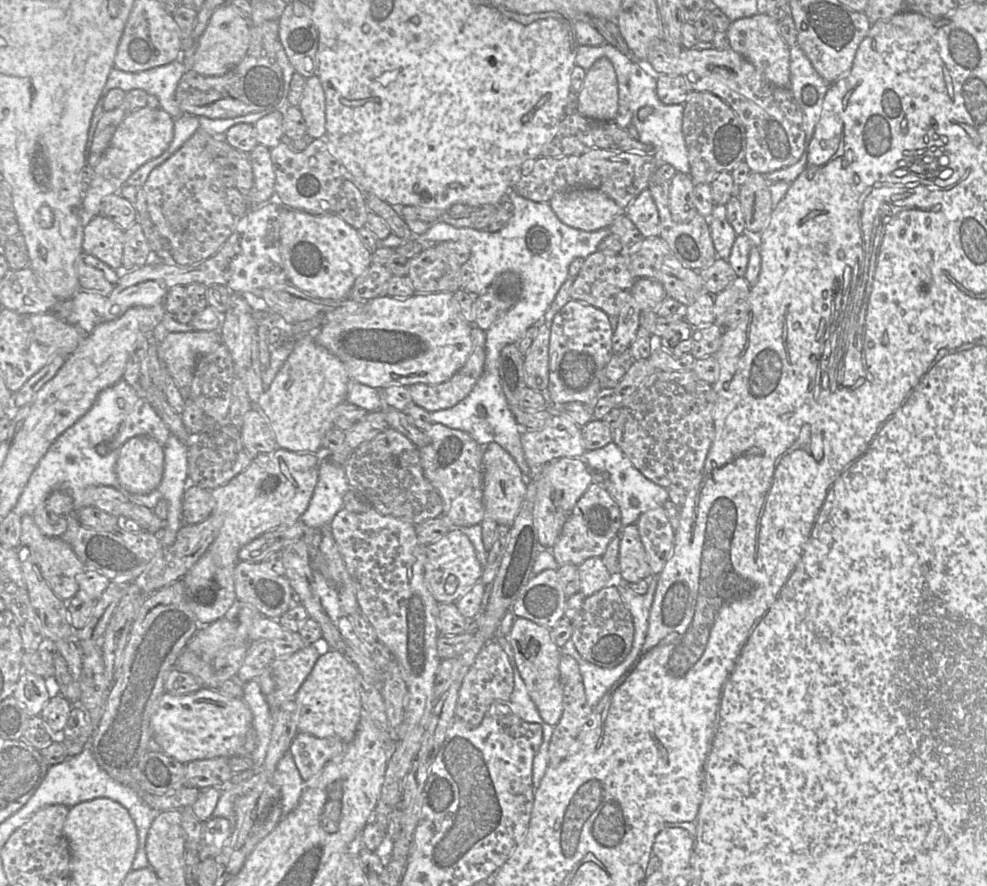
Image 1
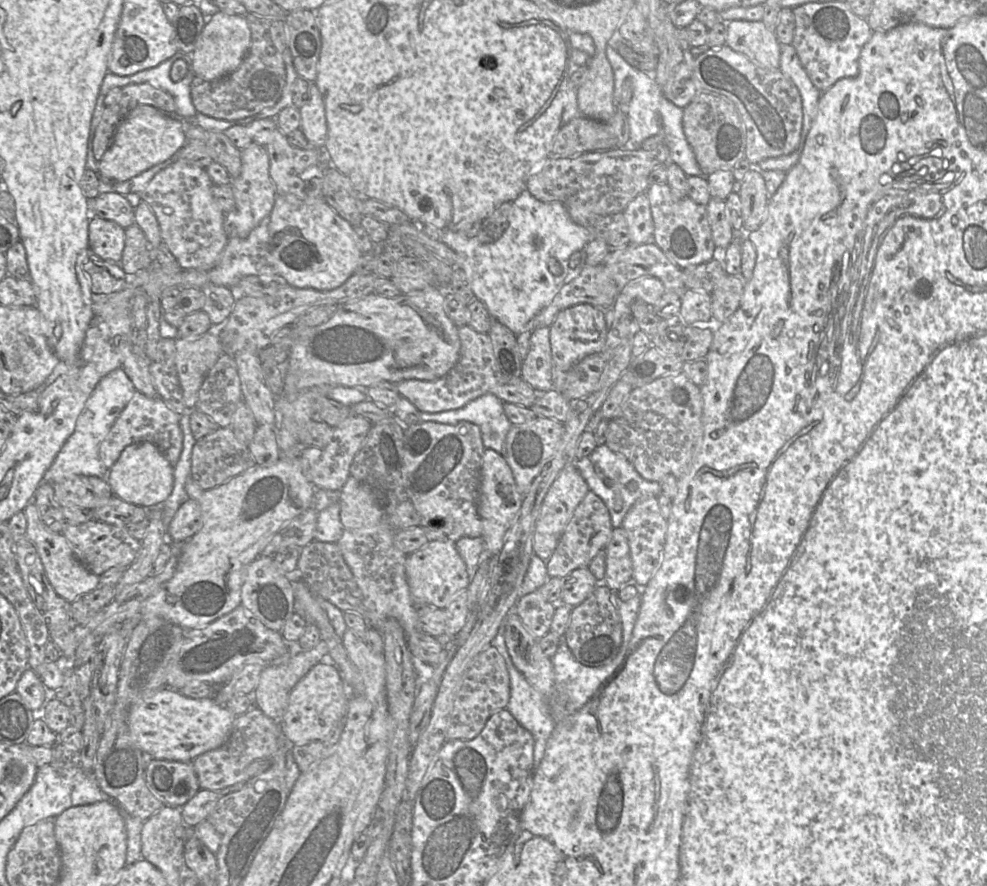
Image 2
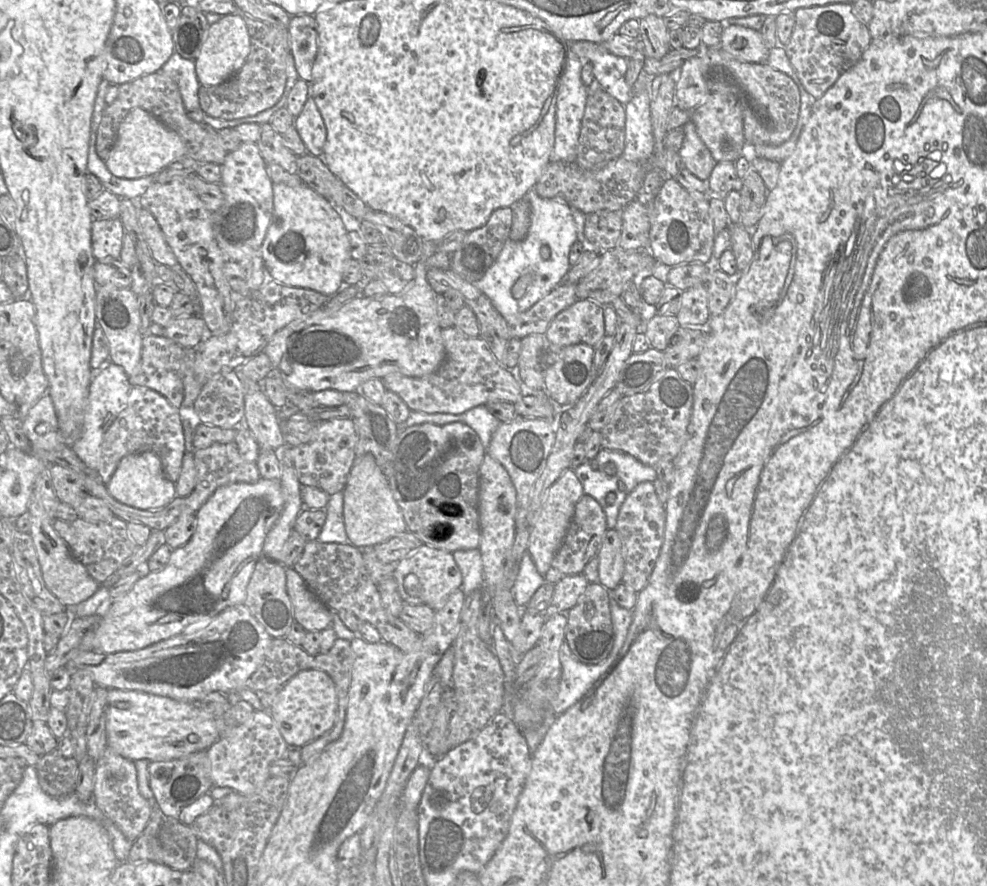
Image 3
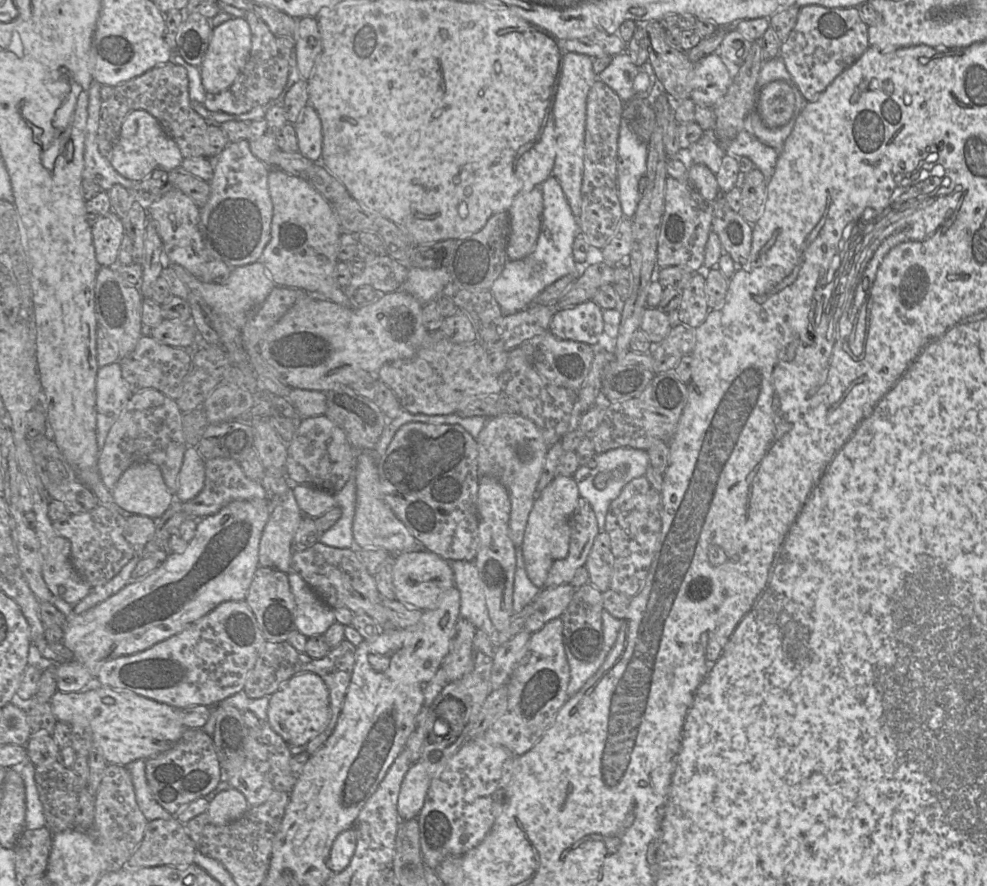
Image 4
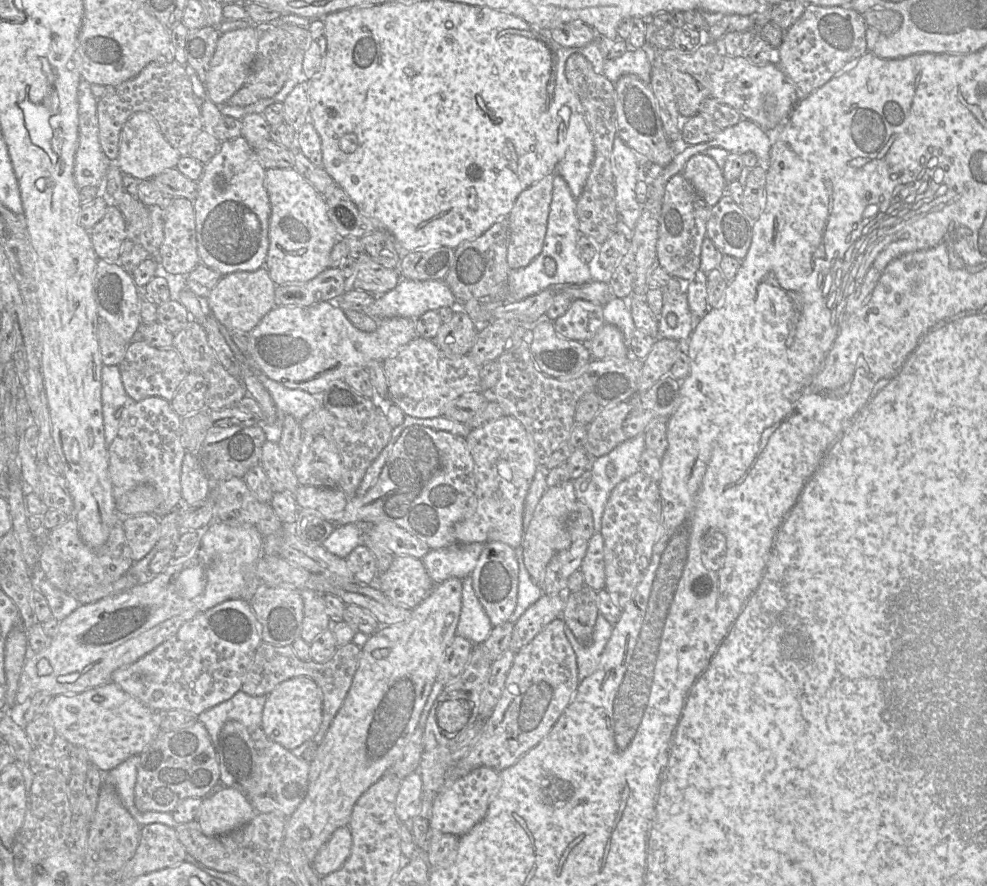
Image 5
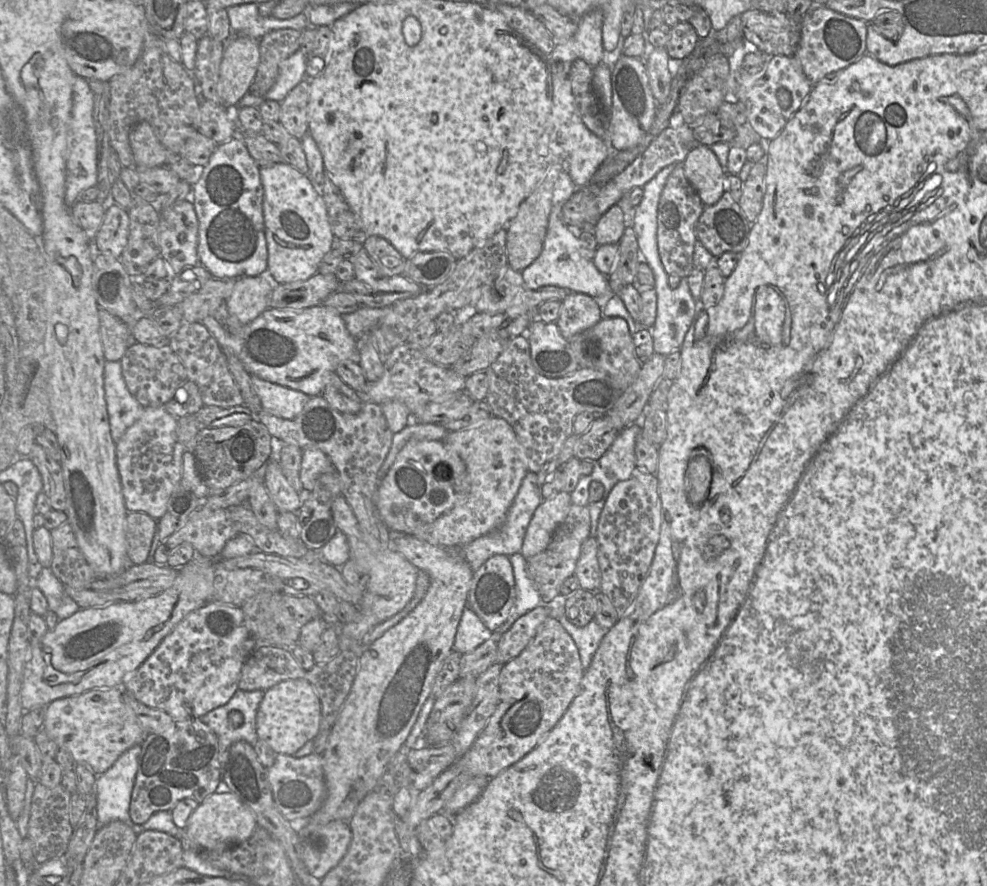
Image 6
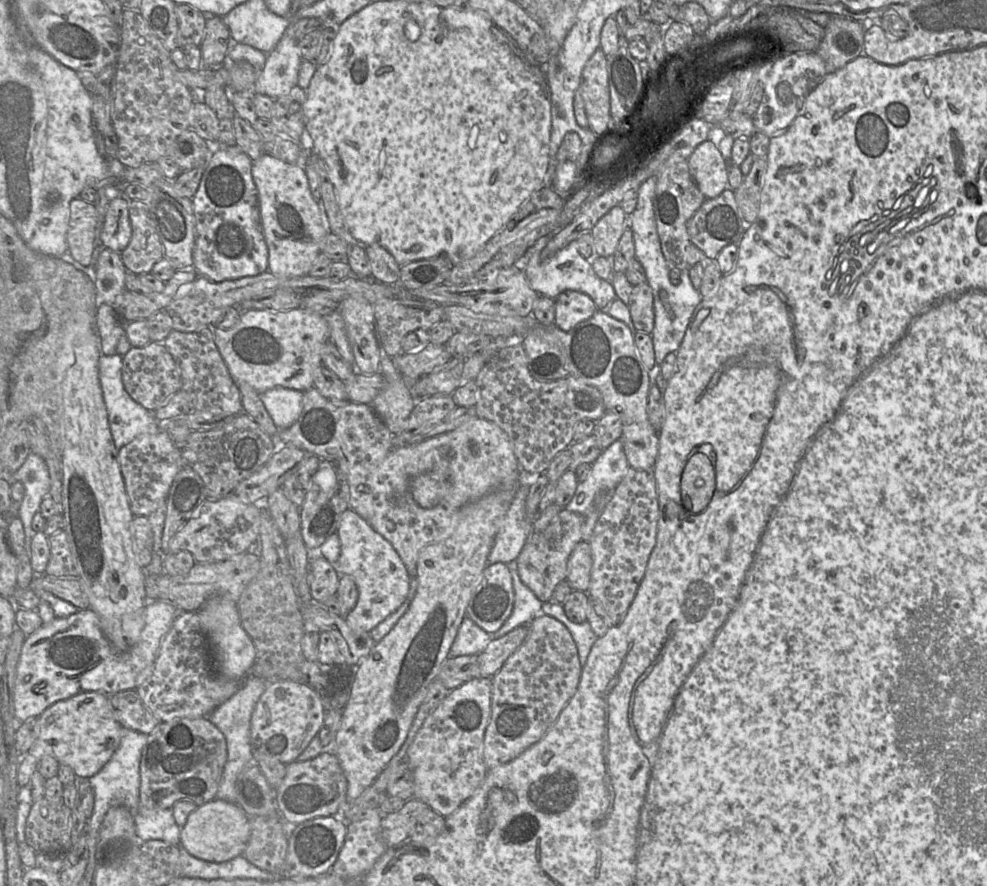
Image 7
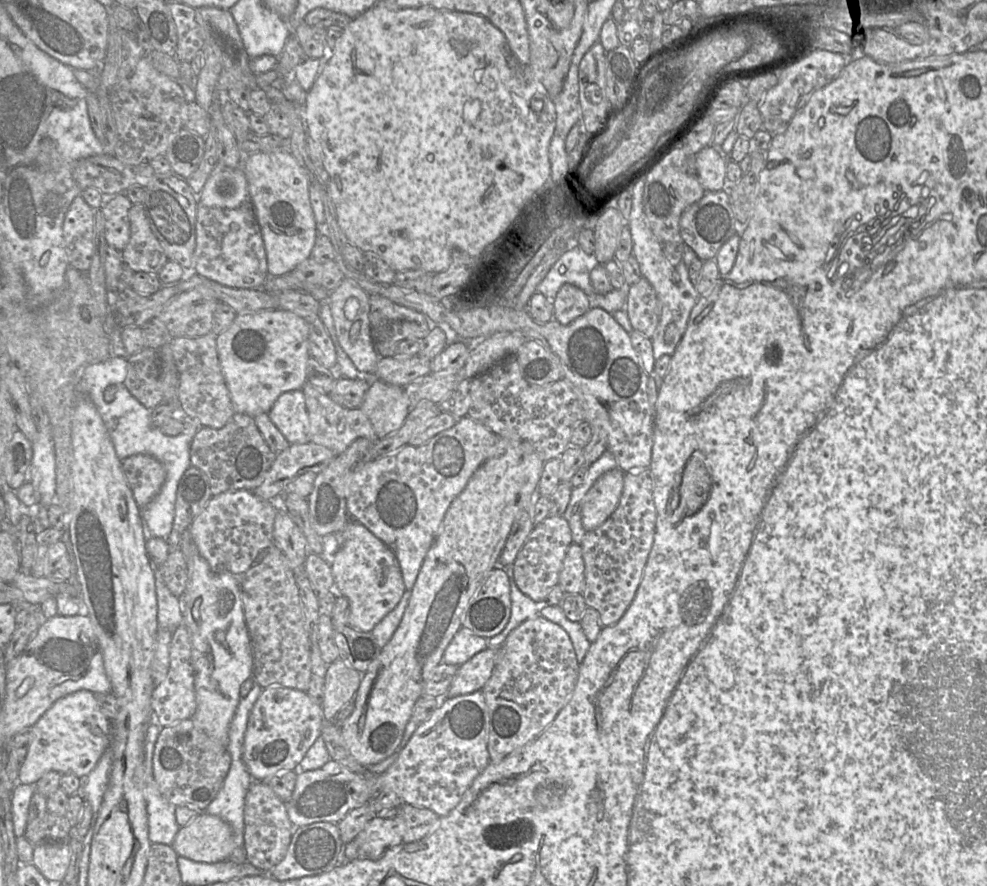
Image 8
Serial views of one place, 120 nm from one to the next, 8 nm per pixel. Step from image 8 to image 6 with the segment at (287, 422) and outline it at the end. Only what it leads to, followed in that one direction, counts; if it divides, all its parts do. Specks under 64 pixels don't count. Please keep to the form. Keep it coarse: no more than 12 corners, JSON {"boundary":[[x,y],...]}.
{"boundary":[[251,381],[263,410],[296,418],[311,399],[301,391]]}

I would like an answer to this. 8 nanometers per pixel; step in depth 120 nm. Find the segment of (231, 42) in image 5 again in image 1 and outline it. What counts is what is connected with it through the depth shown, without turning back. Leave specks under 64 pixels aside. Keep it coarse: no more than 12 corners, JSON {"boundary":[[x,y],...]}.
{"boundary":[[229,2],[210,17],[192,69],[219,76],[250,45],[250,23]]}

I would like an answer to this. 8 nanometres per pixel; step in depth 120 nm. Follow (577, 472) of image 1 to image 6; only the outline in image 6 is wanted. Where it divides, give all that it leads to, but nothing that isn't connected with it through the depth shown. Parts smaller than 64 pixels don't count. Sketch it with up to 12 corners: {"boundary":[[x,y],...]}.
{"boundary":[[563,490],[536,508],[520,552],[525,559],[546,549],[566,518],[571,494]]}

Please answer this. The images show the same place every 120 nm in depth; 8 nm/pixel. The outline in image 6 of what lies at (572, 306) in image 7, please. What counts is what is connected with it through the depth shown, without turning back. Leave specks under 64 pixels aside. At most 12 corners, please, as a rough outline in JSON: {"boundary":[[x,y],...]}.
{"boundary":[[570,292],[556,323],[570,339],[601,319],[593,297]]}

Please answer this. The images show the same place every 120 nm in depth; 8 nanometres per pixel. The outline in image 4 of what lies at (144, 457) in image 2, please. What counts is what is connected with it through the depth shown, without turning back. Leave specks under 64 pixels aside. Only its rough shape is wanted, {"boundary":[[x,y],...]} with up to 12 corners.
{"boundary":[[129,467],[111,492],[128,514],[152,519],[175,500],[160,468]]}

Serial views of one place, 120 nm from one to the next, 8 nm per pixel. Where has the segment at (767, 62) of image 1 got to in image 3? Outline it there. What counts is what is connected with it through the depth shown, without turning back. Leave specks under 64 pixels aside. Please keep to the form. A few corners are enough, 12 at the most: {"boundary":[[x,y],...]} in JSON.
{"boundary":[[734,24],[719,47],[736,59],[766,63],[770,52],[760,31]]}

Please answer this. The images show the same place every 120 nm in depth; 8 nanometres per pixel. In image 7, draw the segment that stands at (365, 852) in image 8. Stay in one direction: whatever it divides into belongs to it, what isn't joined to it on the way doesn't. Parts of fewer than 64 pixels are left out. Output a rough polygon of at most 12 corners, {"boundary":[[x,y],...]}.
{"boundary":[[417,798],[384,815],[388,847],[410,838],[419,815],[429,807]]}

